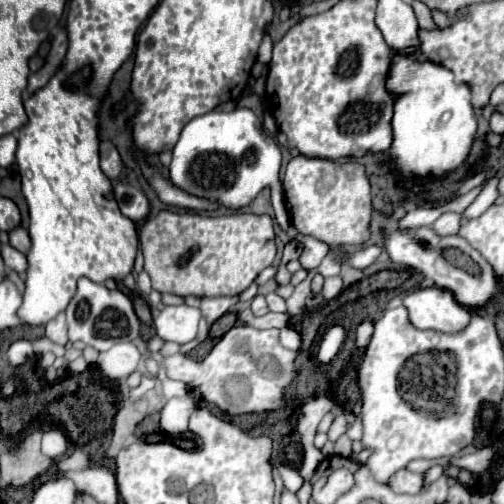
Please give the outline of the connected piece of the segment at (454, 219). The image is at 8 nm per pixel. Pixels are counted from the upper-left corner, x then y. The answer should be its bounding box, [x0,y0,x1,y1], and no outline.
[433,212,461,236]

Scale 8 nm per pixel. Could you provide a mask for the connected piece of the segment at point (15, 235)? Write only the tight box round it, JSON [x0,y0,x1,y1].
[9,228,31,254]

